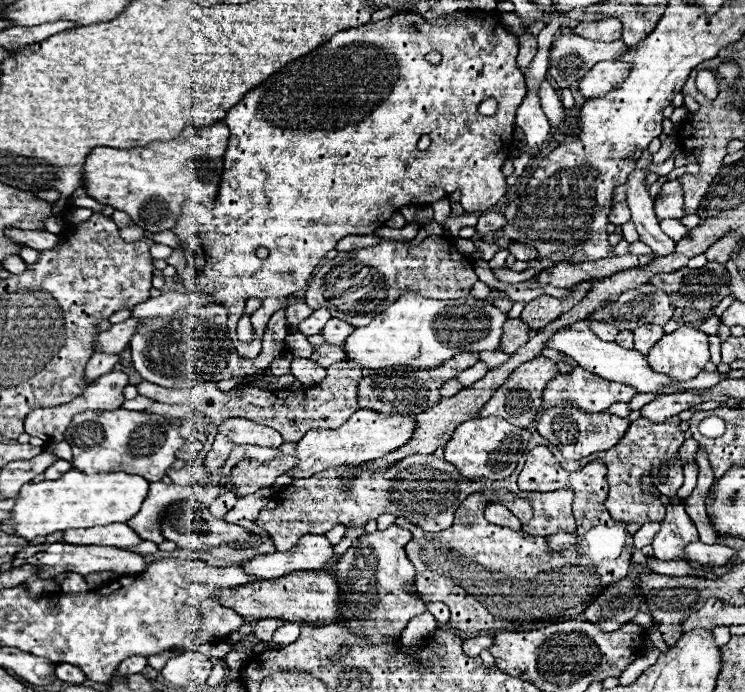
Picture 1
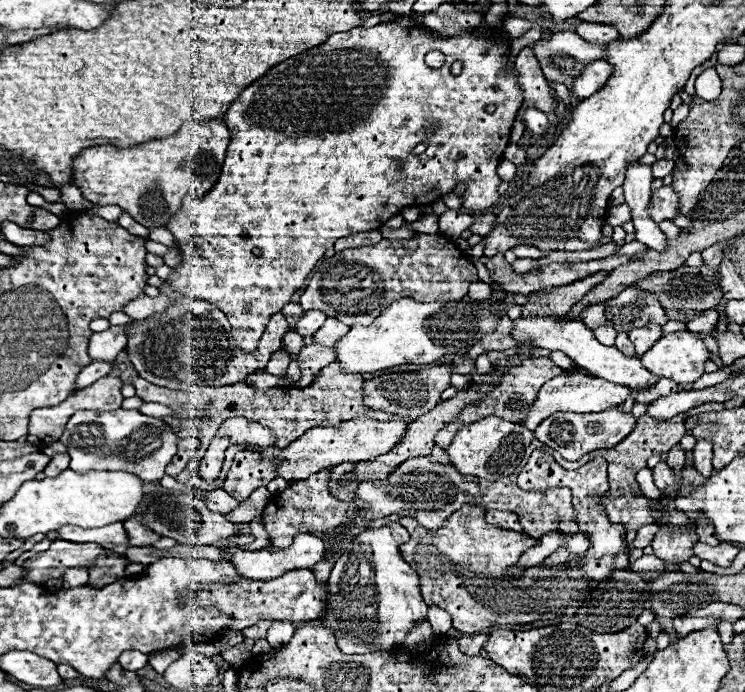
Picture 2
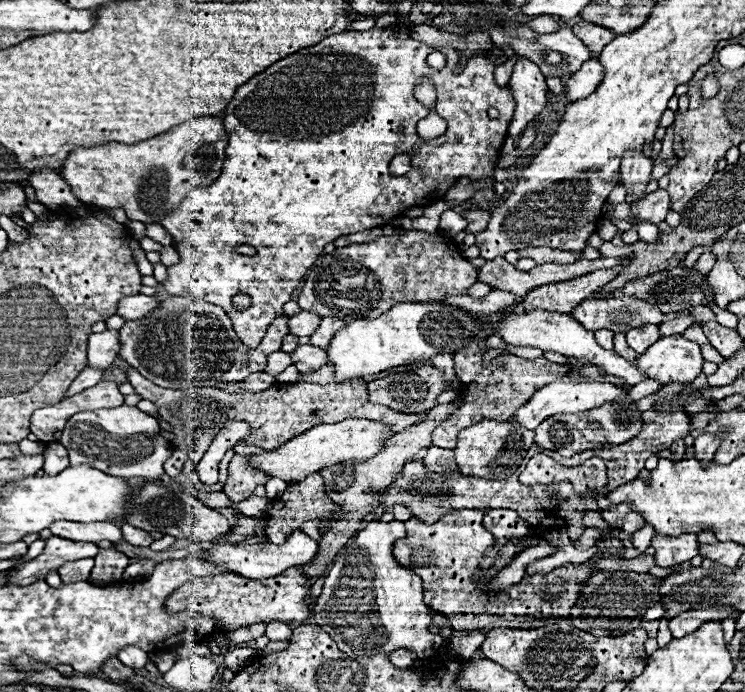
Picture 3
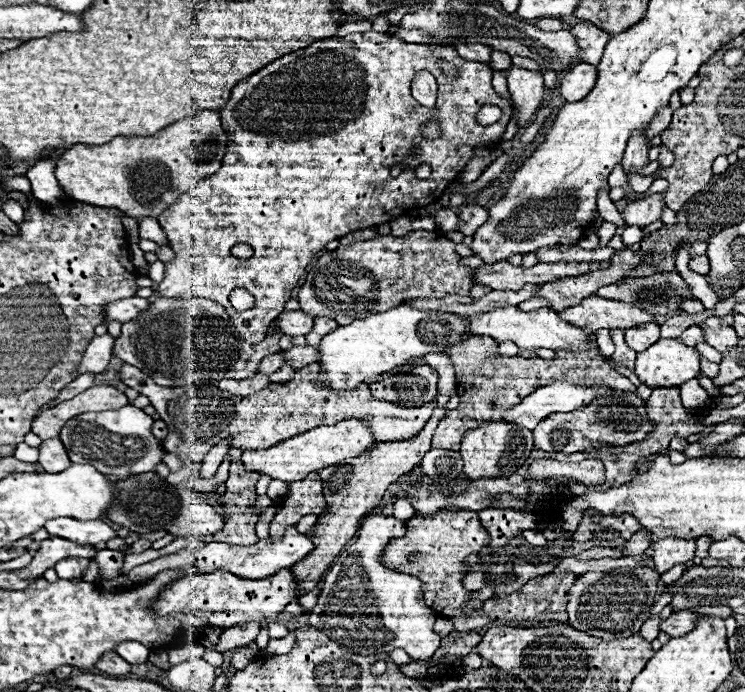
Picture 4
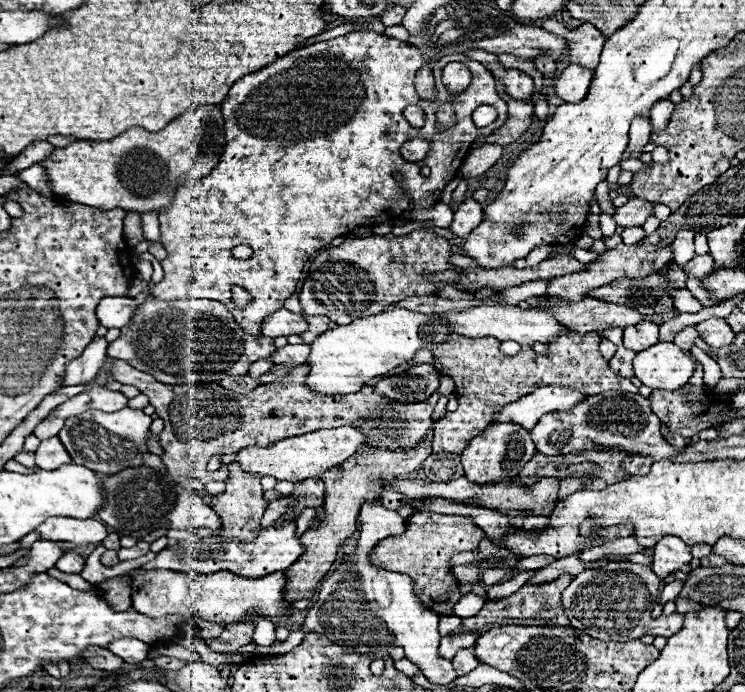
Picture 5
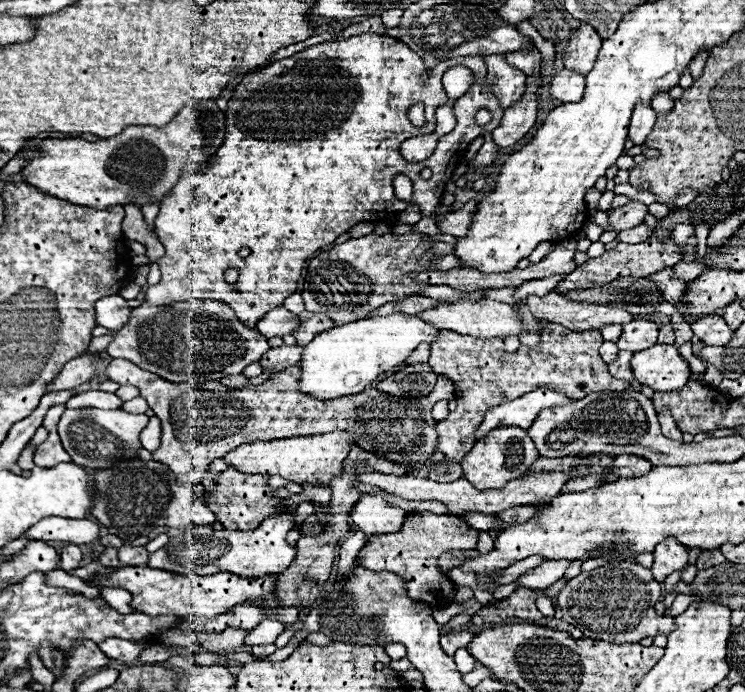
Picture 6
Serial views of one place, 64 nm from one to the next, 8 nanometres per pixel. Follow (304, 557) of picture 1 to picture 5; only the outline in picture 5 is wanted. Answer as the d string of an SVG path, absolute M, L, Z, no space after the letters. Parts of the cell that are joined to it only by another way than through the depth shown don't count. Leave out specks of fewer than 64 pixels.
M294 522L274 524L258 534L254 542L218 542L220 536L210 538L192 538L192 540L172 540L168 548L164 548L154 560L140 566L140 570L174 570L174 572L200 572L200 574L212 574L218 570L228 570L232 574L244 576L244 578L262 578L272 572L288 570L290 564L294 564L304 554L304 544L294 534Z

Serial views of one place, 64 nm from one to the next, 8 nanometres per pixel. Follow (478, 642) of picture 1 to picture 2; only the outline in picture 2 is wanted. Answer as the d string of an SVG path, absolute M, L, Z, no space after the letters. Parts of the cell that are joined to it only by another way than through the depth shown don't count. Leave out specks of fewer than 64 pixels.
M472 634L472 636L462 636L458 638L458 646L464 654L468 656L476 656L480 654L482 646L488 642L488 634Z

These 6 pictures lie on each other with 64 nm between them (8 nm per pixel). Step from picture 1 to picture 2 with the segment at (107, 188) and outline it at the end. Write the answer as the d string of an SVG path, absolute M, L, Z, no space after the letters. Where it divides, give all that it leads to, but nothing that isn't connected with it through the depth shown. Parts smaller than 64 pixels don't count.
M222 120L186 122L174 136L150 140L132 148L92 146L74 160L74 182L92 204L114 204L128 212L136 222L152 228L164 228L170 216L182 208L184 196L206 196L222 172L230 130Z

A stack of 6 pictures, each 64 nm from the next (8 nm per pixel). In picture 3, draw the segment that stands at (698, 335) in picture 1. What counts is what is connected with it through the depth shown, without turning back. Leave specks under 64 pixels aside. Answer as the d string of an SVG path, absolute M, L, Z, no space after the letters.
M664 336L654 342L644 354L636 360L638 368L648 374L648 378L658 380L660 384L672 382L692 382L702 374L702 350L700 344L678 336Z

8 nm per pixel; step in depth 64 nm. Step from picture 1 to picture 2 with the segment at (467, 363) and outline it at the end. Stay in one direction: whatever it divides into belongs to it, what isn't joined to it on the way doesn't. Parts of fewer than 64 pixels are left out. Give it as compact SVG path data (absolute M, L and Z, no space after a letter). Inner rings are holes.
M502 316L498 328L494 334L484 336L476 346L472 346L468 350L468 358L476 360L484 350L508 350L508 348L516 348L516 340L512 338L512 320L508 316ZM440 364L440 366L426 368L422 372L392 372L392 374L382 374L378 378L366 380L362 386L364 404L366 404L366 408L376 408L376 410L392 412L402 418L416 420L416 416L436 408L436 404L440 402L440 394L450 384L450 376L454 374L452 370L454 370L454 364L450 364L450 366Z

